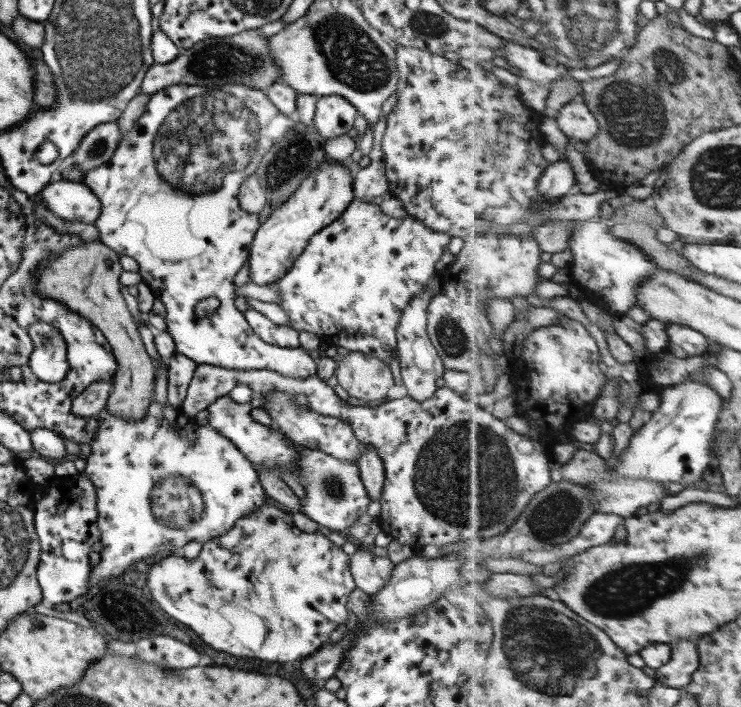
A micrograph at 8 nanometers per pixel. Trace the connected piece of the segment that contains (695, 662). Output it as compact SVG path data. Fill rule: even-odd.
M683 640L673 644L671 660L656 669L655 680L665 687L683 690L692 684L693 673L699 667L699 641Z

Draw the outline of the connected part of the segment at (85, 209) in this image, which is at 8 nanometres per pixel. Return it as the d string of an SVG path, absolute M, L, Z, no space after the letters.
M83 181L49 182L38 196L42 205L64 221L94 225L100 212L99 201Z

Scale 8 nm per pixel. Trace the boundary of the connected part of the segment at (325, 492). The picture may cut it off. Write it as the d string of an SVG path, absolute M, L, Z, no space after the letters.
M295 442L293 448L299 452L295 461L295 476L299 486L305 490L305 497L299 499L302 514L330 531L339 532L353 526L355 520L365 514L370 501L360 480L357 463L339 461L321 449L311 449Z

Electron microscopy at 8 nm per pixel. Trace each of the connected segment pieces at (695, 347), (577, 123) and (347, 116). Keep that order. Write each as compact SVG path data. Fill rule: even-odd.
M669 324L669 347L665 350L677 358L699 356L708 350L711 342L697 330L685 324Z
M583 97L565 104L558 113L557 123L569 138L585 143L601 130L597 117L591 112Z
M342 96L318 97L313 114L313 125L324 139L333 138L346 134L353 126L356 114L355 107Z

